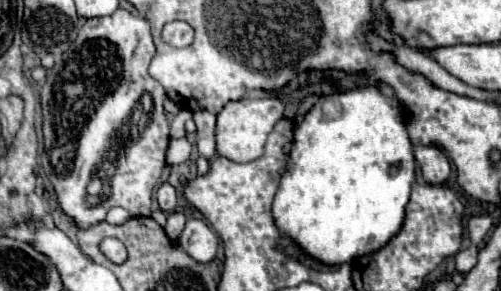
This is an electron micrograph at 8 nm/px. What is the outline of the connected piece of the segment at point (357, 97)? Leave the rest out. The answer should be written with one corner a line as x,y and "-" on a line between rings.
368,84
324,96
296,126
290,162
272,204
276,226
324,264
352,262
382,248
398,234
404,222
404,206
410,200
414,172
416,160
404,122
404,106
394,96
386,96
378,86

